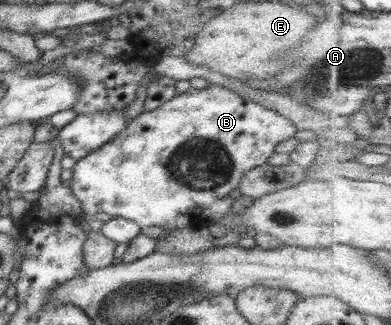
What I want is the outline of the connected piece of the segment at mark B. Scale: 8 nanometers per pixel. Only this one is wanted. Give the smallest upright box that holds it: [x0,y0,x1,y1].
[68,83,298,230]

